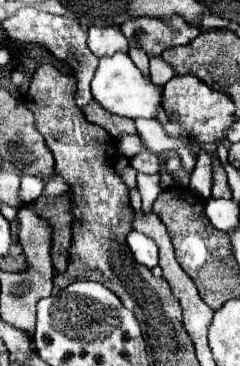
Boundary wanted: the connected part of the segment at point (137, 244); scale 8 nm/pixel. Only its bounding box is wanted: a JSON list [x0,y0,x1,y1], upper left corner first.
[128,232,158,268]

